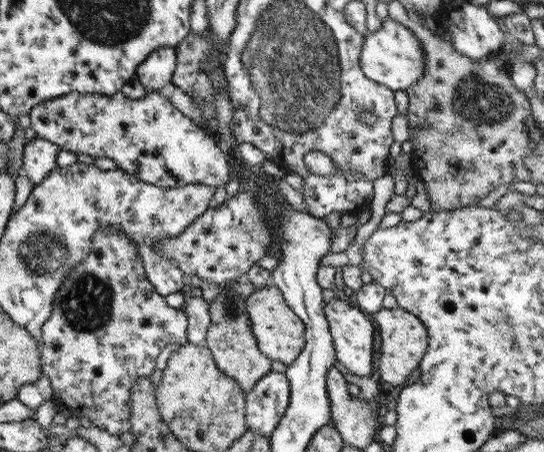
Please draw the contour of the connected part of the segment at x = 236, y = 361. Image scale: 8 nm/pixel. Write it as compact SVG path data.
M239 276L219 286L219 292L215 295L213 302L208 303L211 322L209 322L204 343L209 348L219 371L231 376L241 390L249 392L259 378L271 371L271 360L257 348L255 336L249 326L249 318L245 314L245 299L254 292L253 285L245 276Z

